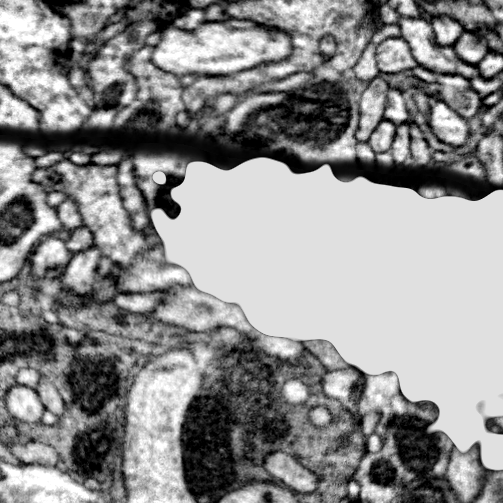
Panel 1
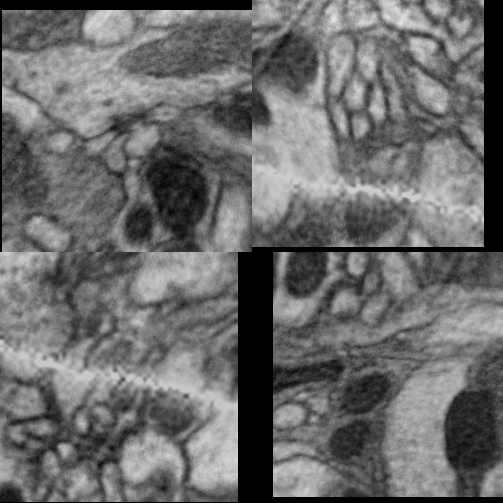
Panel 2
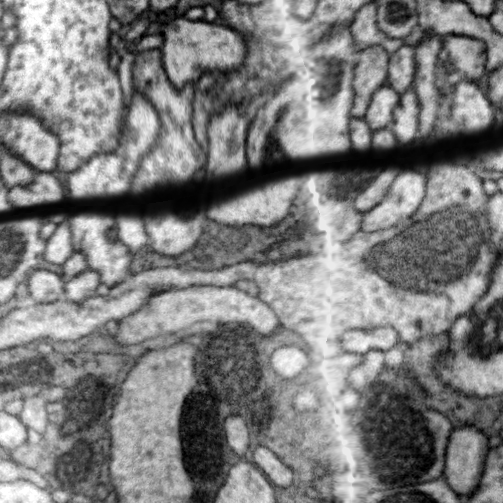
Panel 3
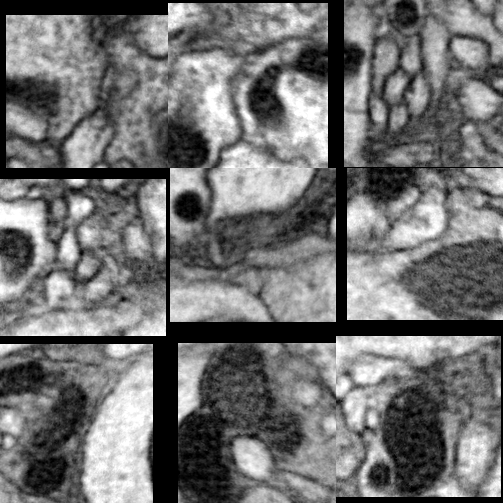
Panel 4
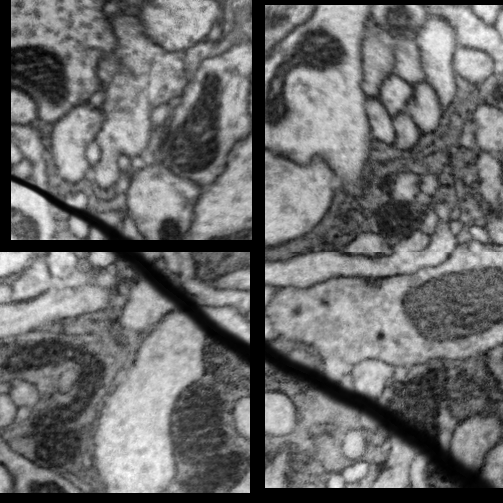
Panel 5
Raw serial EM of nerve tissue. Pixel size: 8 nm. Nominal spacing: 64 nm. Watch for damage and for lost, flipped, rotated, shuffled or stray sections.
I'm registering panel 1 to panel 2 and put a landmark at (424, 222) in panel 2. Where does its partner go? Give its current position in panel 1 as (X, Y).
(427, 192)

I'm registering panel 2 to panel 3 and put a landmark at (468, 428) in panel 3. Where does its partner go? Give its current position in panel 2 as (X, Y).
(239, 177)

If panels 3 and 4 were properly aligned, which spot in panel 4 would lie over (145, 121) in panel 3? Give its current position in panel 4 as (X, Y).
(126, 79)

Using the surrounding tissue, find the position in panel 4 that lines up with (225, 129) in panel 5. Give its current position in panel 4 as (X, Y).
(214, 125)

